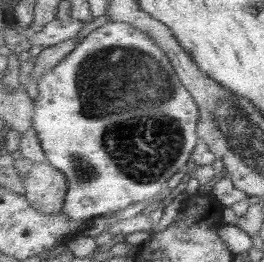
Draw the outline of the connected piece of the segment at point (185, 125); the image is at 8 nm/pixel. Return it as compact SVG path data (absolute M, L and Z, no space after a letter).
M108 21L101 27L90 32L78 46L68 55L56 69L47 73L38 82L39 93L35 99L35 110L33 116L33 126L38 131L38 139L40 139L42 148L46 151L47 162L52 166L64 172L68 177L68 192L65 196L64 212L73 219L73 229L68 236L61 237L58 246L67 244L68 239L75 236L76 231L81 228L84 223L92 218L102 217L106 212L118 212L124 210L136 202L148 200L158 196L162 190L168 188L168 180L183 170L187 166L194 148L200 144L198 118L200 118L200 110L198 104L194 102L192 94L184 88L184 84L180 81L179 75L174 71L174 64L168 58L168 54L140 28L128 25L127 23Z

